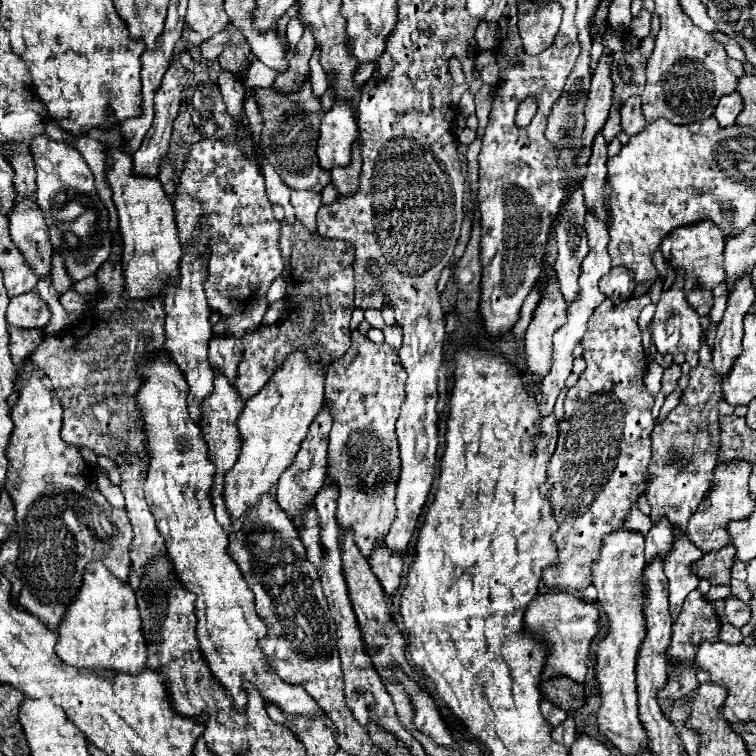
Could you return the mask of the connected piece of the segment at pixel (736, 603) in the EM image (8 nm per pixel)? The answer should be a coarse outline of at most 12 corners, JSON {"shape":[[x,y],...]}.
{"shape":[[725,598],[725,616],[741,628],[751,618],[751,608],[739,598]]}

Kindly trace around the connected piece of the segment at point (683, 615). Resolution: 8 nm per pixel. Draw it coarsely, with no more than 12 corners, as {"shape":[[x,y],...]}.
{"shape":[[693,590],[667,648],[671,660],[693,660],[703,640],[717,640],[719,618]]}

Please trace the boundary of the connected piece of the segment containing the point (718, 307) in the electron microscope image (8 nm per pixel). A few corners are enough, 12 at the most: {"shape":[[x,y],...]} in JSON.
{"shape":[[721,284],[713,290],[713,322],[721,320],[727,304],[727,288]]}

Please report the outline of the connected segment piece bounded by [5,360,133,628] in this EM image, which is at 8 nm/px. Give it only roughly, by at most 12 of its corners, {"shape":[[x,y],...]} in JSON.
{"shape":[[27,360],[5,490],[17,600],[49,628],[101,560],[125,584],[133,530],[61,438]]}

